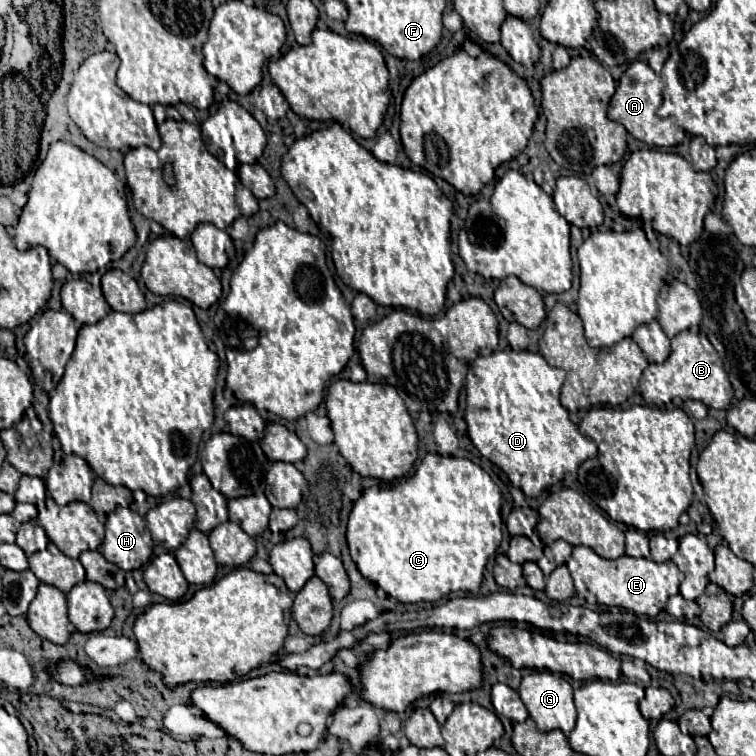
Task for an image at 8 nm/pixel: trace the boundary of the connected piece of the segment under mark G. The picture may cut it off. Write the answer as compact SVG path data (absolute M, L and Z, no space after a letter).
M552 672L528 674L522 678L518 694L540 732L562 730L566 736L572 732L572 728L576 724L577 710L574 708L574 700L572 700L572 686L562 676L556 676Z

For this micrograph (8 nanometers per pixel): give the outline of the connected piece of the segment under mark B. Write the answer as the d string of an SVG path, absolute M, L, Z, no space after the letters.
M684 330L682 334L672 338L672 352L662 364L648 364L640 378L640 394L650 406L658 408L672 408L672 398L682 400L700 400L708 408L716 410L728 410L732 406L734 388L728 380L728 374L724 370L722 358L714 350L714 346L708 342L704 334L694 334L690 330Z

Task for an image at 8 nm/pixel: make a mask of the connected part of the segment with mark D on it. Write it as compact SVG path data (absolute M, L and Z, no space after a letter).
M500 350L488 356L478 356L470 364L466 374L465 389L468 398L464 419L468 424L470 440L484 458L502 468L510 482L532 498L562 481L566 472L576 470L584 460L598 456L594 442L578 432L578 426L568 418L568 410L558 400L564 376L566 372L562 368L548 366L548 362L540 354L528 350Z

